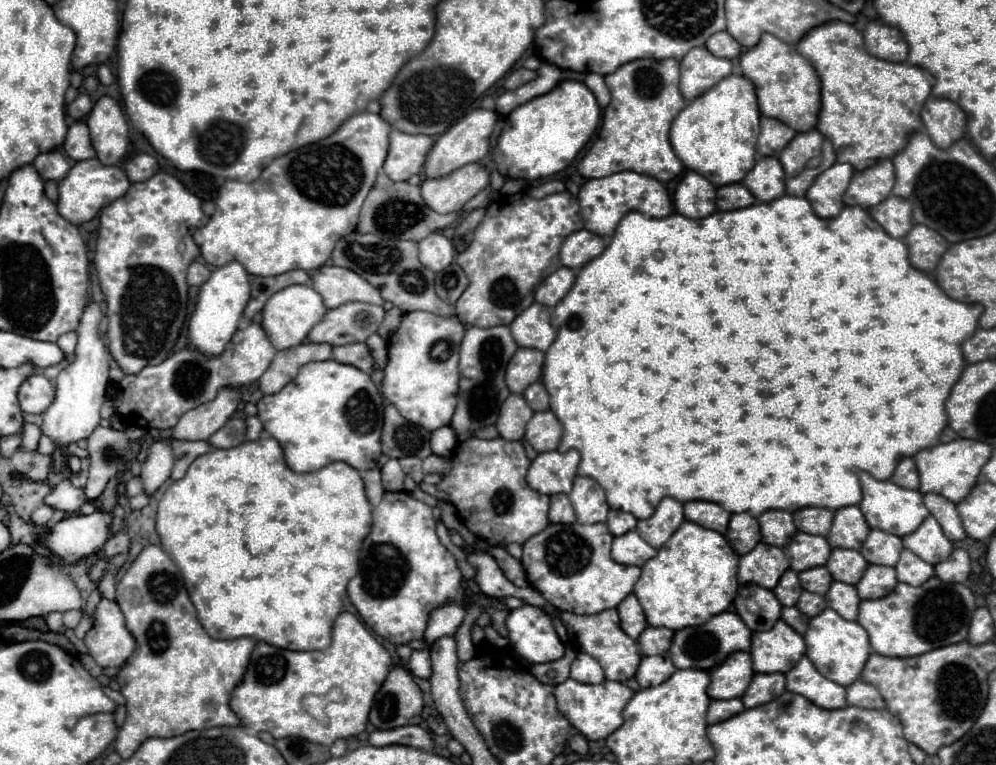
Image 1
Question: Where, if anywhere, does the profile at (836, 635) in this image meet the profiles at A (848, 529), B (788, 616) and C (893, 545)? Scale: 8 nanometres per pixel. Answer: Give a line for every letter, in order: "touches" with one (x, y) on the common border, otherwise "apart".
A: apart
B: touches (807, 626)
C: apart

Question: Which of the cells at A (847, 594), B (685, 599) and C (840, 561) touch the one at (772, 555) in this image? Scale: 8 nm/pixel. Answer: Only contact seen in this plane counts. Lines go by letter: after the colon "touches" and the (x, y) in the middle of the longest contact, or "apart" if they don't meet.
A: apart
B: touches (737, 571)
C: apart

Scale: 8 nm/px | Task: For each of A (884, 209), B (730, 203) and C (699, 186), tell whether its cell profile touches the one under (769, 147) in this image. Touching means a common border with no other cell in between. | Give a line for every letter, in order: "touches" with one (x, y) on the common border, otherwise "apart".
A: apart
B: apart
C: apart

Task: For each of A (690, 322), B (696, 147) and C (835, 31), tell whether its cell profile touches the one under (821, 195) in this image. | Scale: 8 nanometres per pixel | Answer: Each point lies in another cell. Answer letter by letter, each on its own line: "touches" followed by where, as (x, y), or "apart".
A: touches (817, 214)
B: apart
C: touches (847, 163)

